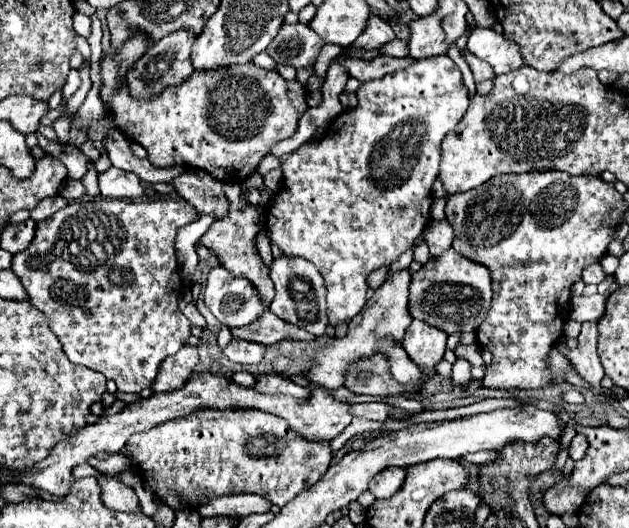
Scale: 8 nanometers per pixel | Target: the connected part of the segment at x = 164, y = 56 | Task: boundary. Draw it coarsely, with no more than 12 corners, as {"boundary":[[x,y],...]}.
{"boundary":[[176,31],[126,75],[130,95],[150,99],[194,73],[196,37]]}

